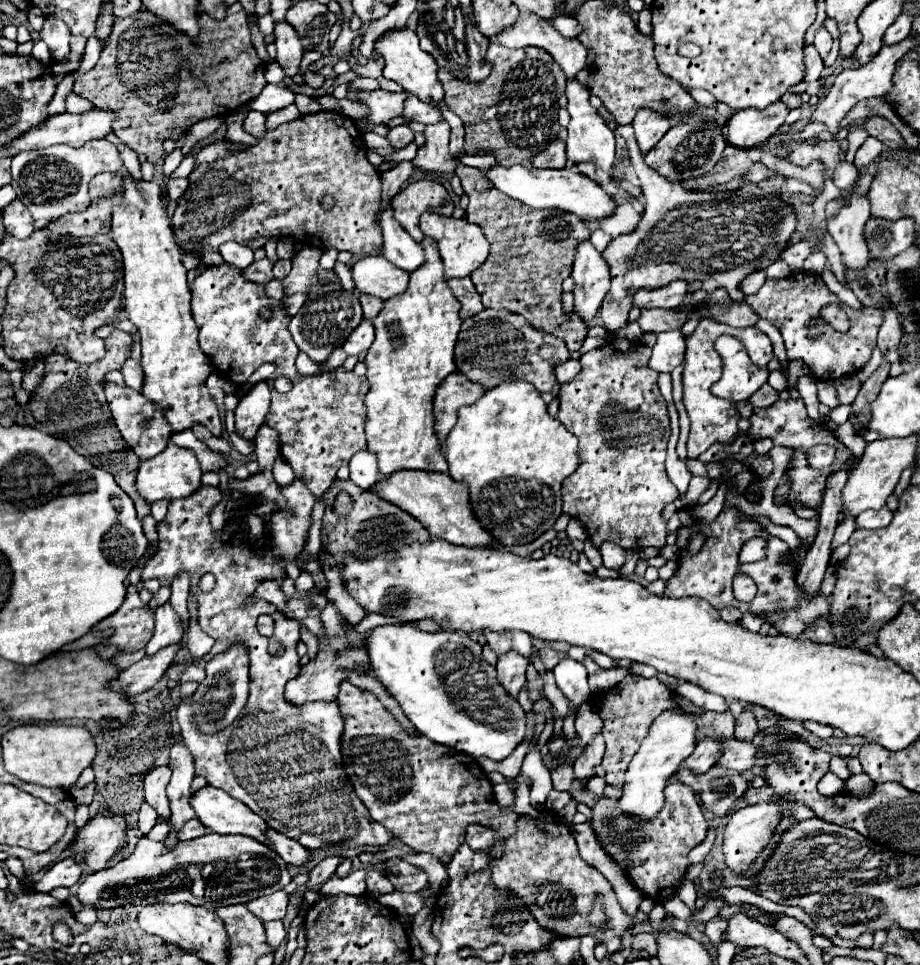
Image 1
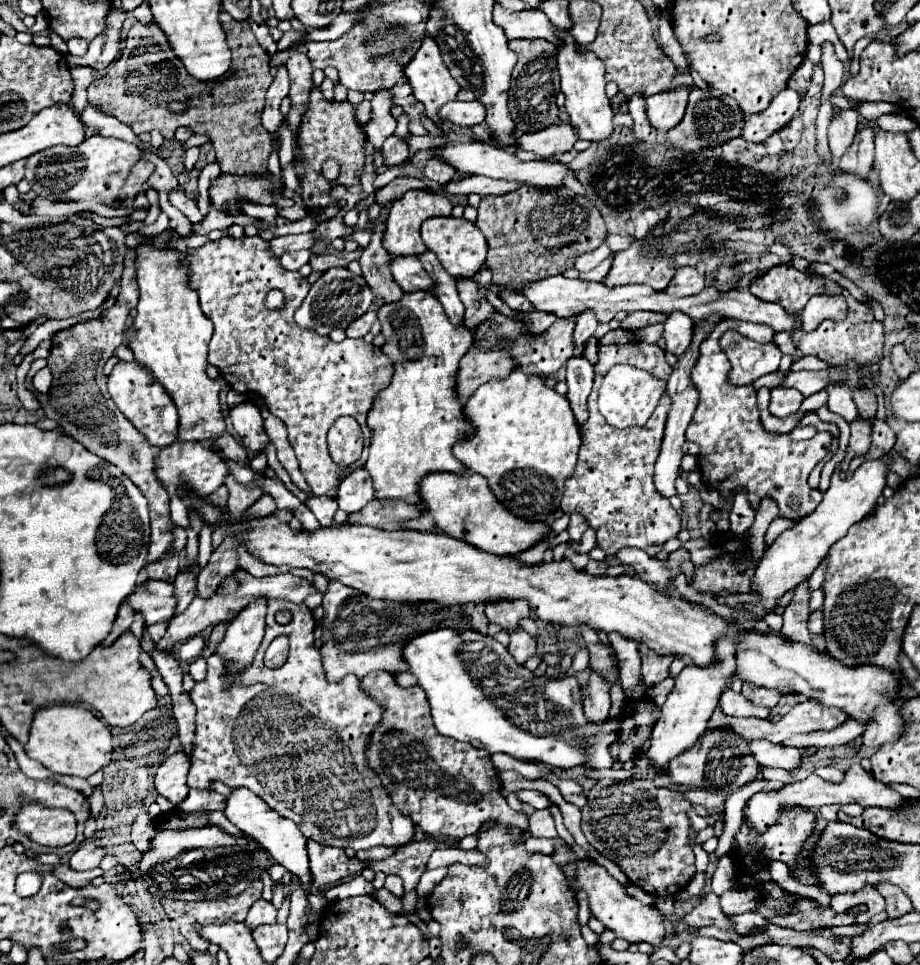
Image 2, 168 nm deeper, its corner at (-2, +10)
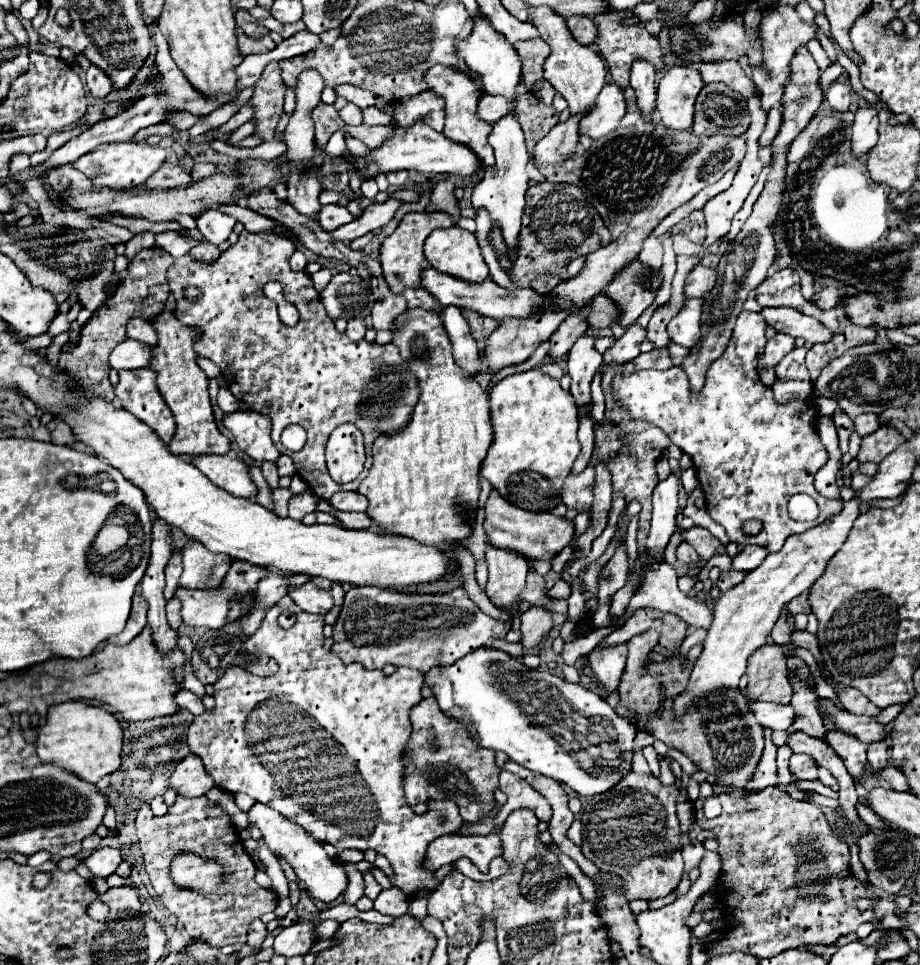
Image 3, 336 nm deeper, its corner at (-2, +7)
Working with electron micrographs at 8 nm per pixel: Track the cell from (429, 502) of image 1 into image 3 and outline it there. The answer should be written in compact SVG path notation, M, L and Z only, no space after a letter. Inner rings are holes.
M492 490L488 502L486 502L486 520L484 530L488 540L496 548L516 550L522 552L530 560L552 560L564 546L568 546L574 540L574 522L566 518L558 518L550 512L526 512L522 508L516 508L508 500L502 500L502 496Z

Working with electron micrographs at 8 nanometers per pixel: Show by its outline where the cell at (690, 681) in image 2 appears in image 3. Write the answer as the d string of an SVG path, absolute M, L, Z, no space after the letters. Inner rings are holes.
M858 498L844 502L844 510L838 516L832 516L824 524L814 526L814 528L806 530L804 534L790 536L790 540L786 540L786 544L780 552L768 554L766 560L762 562L762 566L758 566L754 572L748 572L746 578L738 586L720 594L720 598L714 602L714 622L704 640L704 650L694 664L688 688L674 702L674 712L678 716L682 716L686 706L690 702L696 702L698 696L704 696L706 692L712 692L718 688L736 688L738 686L738 680L746 672L748 656L756 648L760 648L768 642L770 630L774 628L776 620L780 618L780 610L792 598L810 590L810 586L826 570L828 560L842 548L854 520L858 518L858 508L860 508Z

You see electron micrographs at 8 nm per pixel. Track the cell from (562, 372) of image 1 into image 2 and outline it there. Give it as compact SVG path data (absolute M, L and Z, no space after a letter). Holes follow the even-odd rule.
M570 357L566 365L566 383L568 383L568 401L576 415L576 421L586 421L586 397L592 391L594 371L588 359Z

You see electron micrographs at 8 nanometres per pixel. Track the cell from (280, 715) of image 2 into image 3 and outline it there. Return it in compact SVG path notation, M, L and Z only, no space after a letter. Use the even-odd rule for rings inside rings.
M288 596L284 600L280 600L274 608L272 608L272 614L266 614L260 628L258 628L258 634L250 636L248 640L244 640L244 646L242 646L242 654L266 654L266 656L274 656L274 660L278 662L280 670L274 674L274 676L268 676L268 678L260 678L260 676L252 676L250 672L246 672L244 668L228 668L226 674L222 676L222 680L218 680L216 684L216 694L214 694L214 700L216 700L216 710L218 712L204 712L202 716L196 716L194 722L190 724L190 730L188 730L188 746L194 754L198 754L206 766L206 770L210 772L210 776L214 778L216 786L222 788L222 790L228 790L228 792L244 792L248 794L250 798L254 798L256 802L262 802L266 806L270 806L272 810L278 810L282 816L286 816L290 822L294 824L300 824L302 828L306 828L306 832L310 832L312 836L316 836L316 840L322 840L324 844L332 844L336 848L358 848L358 850L376 850L380 854L384 854L388 858L388 862L392 864L392 870L394 870L394 878L390 880L392 886L400 888L404 894L408 894L408 898L420 898L420 896L426 896L430 892L430 882L432 886L436 884L436 876L434 876L434 870L428 870L424 868L424 860L426 860L426 850L428 850L428 844L432 840L436 840L438 836L444 836L444 834L456 834L460 828L462 828L462 818L458 814L458 806L454 802L436 802L436 800L430 800L430 806L428 806L428 812L424 814L414 814L414 810L408 806L406 802L406 796L404 796L404 788L402 788L402 778L404 778L404 762L402 762L402 756L406 752L406 746L408 746L408 738L412 734L412 722L410 722L410 710L422 700L422 684L424 684L424 674L420 670L414 670L414 668L398 668L392 676L386 676L382 670L368 670L364 668L362 664L356 664L356 666L346 666L342 664L342 660L332 652L332 650L324 650L324 634L322 634L322 628L324 628L324 616L310 616L308 612L302 612ZM288 610L296 616L296 624L288 630L280 628L278 624L278 616ZM256 734L272 734L268 740L256 740L254 736ZM254 740L254 742L252 742ZM440 816L446 816L444 824L440 822Z

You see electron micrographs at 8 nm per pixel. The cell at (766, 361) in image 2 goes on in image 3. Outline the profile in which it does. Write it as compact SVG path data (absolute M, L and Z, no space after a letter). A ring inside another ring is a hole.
M776 332L776 336L772 340L768 340L766 344L766 352L758 358L758 370L764 370L764 368L774 368L778 366L778 362L794 350L794 338L784 334L784 332Z

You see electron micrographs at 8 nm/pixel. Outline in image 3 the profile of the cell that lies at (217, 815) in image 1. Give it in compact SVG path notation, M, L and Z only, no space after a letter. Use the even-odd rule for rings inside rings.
M256 804L248 812L248 818L250 818L250 826L260 828L270 850L274 854L282 856L294 868L298 880L306 886L306 890L310 892L312 898L322 900L322 902L332 902L348 888L348 876L344 872L344 866L334 856L328 856L322 842L318 842L314 836L310 836L304 828L286 820L282 814L278 814L276 810L272 810L264 804Z

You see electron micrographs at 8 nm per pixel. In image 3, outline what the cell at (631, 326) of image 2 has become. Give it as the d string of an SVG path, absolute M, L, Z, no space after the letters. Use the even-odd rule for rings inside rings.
M632 324L630 328L626 328L626 334L620 340L616 340L612 348L604 352L604 364L600 372L604 372L604 368L610 364L626 364L634 360L640 354L640 342L644 338L646 338L646 332L638 324Z

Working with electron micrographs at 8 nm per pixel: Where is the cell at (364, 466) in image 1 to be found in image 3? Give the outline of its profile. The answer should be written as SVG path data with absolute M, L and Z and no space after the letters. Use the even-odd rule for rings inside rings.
M336 492L328 504L334 510L342 510L342 512L366 512L366 498L358 496L358 492Z

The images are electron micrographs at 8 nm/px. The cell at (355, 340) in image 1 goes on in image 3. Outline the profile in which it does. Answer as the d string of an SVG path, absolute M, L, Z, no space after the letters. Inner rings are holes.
M352 318L348 320L348 328L346 328L346 334L350 340L362 340L364 334L366 334L366 324L362 318Z

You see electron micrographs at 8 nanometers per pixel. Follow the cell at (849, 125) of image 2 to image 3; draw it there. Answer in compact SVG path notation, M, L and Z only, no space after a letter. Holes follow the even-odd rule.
M834 82L826 92L826 102L834 112L848 112L852 98L852 88L844 82Z

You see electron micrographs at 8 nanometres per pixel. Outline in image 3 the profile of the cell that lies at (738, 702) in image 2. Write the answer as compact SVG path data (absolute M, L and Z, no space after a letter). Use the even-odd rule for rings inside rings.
M750 702L750 708L754 708L756 720L770 730L788 730L796 720L796 712L792 706L772 702Z

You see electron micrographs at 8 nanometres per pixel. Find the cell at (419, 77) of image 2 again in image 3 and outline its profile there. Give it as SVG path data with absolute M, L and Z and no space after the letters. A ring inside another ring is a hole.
M436 64L436 68L430 68L430 72L426 72L426 82L432 86L434 92L438 92L440 96L446 98L446 126L444 126L444 136L468 146L480 160L482 170L488 170L494 166L494 150L488 144L488 136L492 132L492 124L488 124L486 120L482 120L476 110L478 110L478 100L482 96L482 86L476 84L474 80L470 80L466 74L462 72L454 72L452 68L446 68L442 64Z

